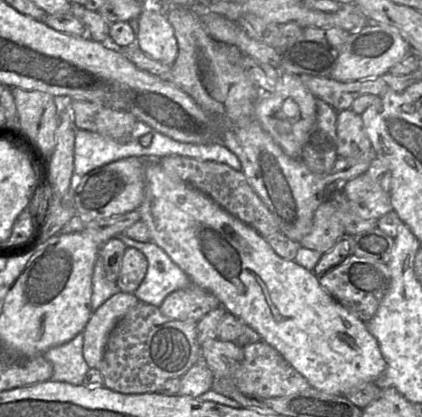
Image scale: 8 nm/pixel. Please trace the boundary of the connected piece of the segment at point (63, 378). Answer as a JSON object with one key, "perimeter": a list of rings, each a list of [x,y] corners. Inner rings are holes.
{"perimeter":[[[83,332],[69,342],[52,347],[43,353],[53,367],[50,380],[71,385],[83,385],[83,379],[90,370],[83,356]]]}

